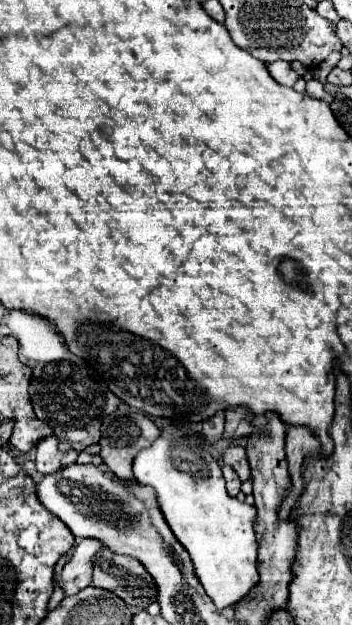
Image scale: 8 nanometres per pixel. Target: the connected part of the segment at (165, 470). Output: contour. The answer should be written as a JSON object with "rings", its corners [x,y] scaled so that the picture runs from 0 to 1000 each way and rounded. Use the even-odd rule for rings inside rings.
{"rings":[[[540,682],[460,685],[460,694],[432,707],[432,714],[386,726],[381,765],[392,774],[438,781],[443,803],[477,832],[477,842],[534,880],[551,899],[551,915],[602,963],[619,973],[665,970],[733,931],[733,864],[722,851],[727,813],[648,794],[631,752],[585,717],[568,717],[563,723],[574,733],[574,758],[523,755],[506,742],[494,742],[483,720],[494,707],[517,701],[500,694],[517,694],[511,688],[523,685]]]}

